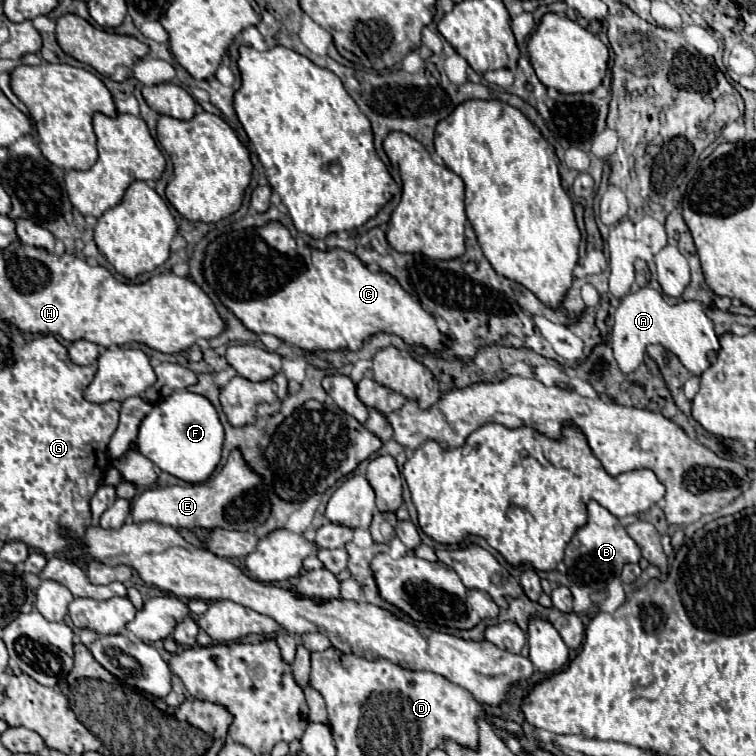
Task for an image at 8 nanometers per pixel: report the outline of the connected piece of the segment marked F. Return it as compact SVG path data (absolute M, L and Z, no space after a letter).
M177 390L161 404L153 406L151 414L139 426L137 448L163 472L169 472L185 482L205 482L221 458L223 426L213 404L189 390Z

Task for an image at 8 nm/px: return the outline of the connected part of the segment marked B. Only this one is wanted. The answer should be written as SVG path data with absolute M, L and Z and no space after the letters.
M591 500L587 512L589 512L589 522L577 530L577 534L565 548L565 566L567 566L567 576L573 584L587 586L593 592L603 592L607 588L607 582L621 574L625 564L629 562L637 564L641 560L641 550L607 508Z

